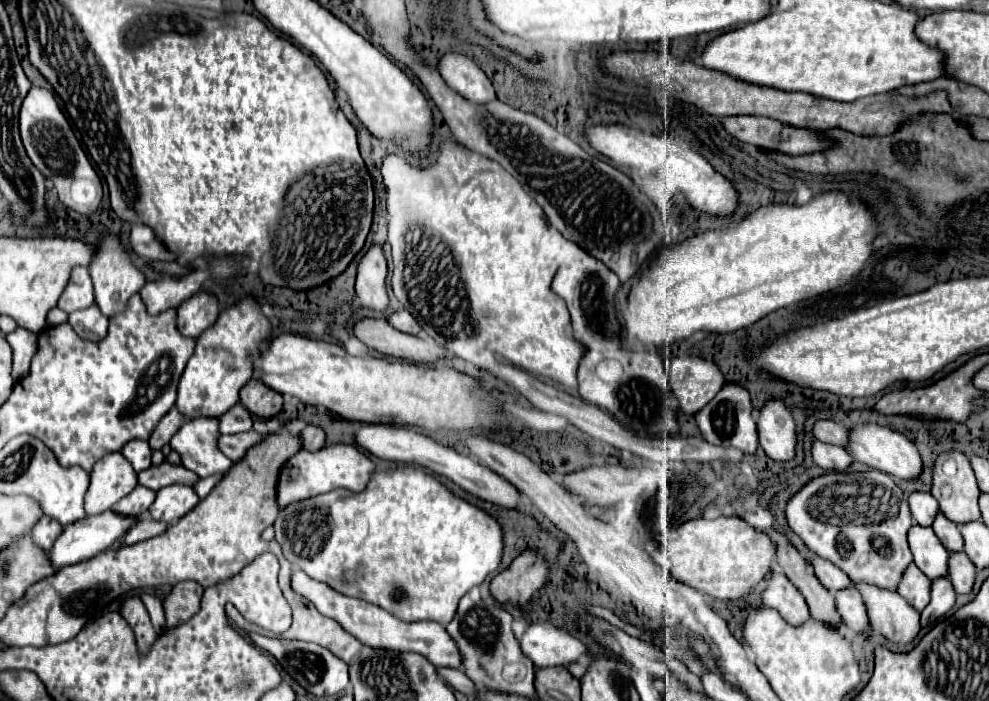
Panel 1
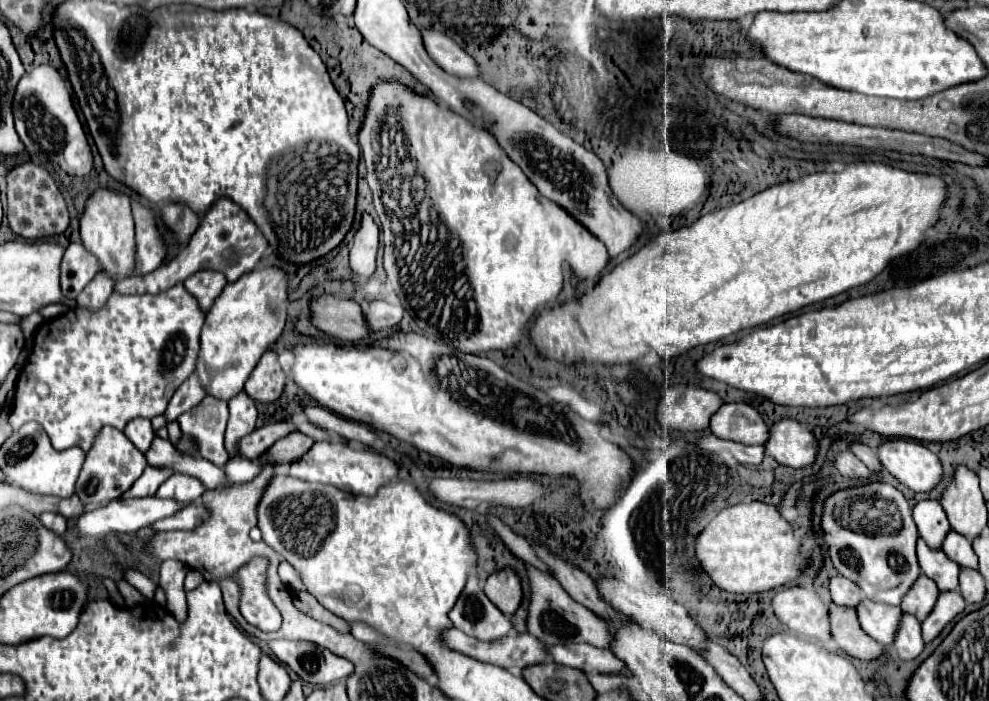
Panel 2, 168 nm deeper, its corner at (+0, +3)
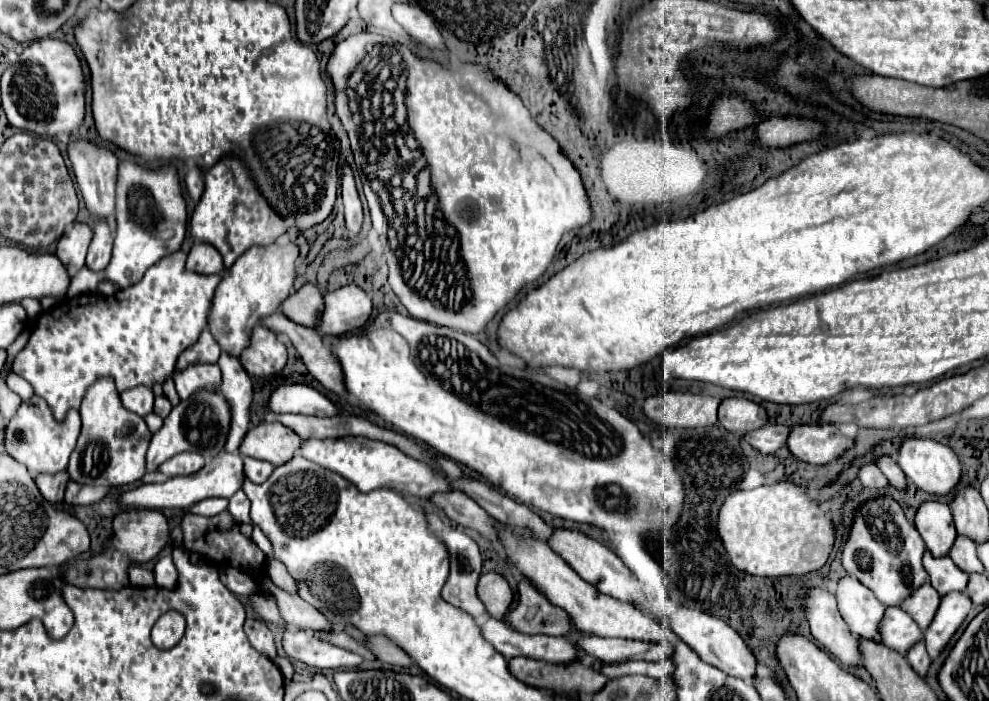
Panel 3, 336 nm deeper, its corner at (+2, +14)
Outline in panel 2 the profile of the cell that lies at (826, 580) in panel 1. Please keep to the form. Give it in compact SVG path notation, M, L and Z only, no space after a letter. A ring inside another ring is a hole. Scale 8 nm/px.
M836 576L830 580L830 594L832 594L832 602L844 608L856 608L862 600L860 588L844 576Z

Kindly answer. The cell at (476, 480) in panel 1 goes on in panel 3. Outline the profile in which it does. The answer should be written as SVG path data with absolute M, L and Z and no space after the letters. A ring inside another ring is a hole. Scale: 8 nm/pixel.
M284 385L278 387L270 397L272 413L300 413L316 417L334 417L340 411L322 393L308 385Z

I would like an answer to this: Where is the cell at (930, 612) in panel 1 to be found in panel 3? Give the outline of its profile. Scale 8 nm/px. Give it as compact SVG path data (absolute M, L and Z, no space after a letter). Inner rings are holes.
M964 591L946 593L940 599L940 607L938 607L932 623L928 625L928 629L924 629L924 643L926 643L930 657L936 657L942 651L942 647L962 625L962 621L970 613L970 609L972 609L972 601Z

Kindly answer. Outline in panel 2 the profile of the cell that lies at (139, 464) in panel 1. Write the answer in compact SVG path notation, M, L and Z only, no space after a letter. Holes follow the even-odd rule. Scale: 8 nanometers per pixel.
M130 420L124 428L124 434L136 444L136 448L140 448L140 452L146 452L154 438L150 420Z

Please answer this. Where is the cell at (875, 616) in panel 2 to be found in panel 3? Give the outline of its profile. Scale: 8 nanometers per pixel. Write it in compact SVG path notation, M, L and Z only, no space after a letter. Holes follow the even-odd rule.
M886 607L884 617L878 625L878 631L880 631L882 643L890 645L890 649L900 651L902 655L906 655L910 645L922 639L922 629L900 607Z

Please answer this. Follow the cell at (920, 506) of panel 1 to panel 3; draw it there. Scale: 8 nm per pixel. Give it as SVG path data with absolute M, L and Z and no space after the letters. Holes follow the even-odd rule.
M924 501L916 511L916 529L922 535L928 551L934 557L948 555L954 543L956 529L952 523L952 513L946 503Z

